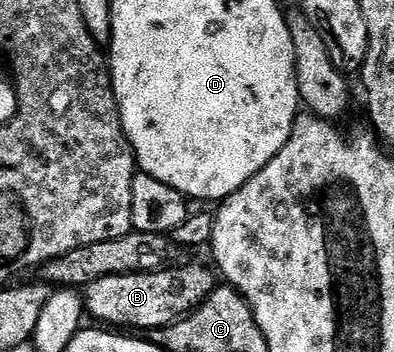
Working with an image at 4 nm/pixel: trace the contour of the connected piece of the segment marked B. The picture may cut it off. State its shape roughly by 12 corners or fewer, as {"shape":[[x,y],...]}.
{"shape":[[204,266],[108,275],[85,286],[103,326],[149,331],[198,308]]}

